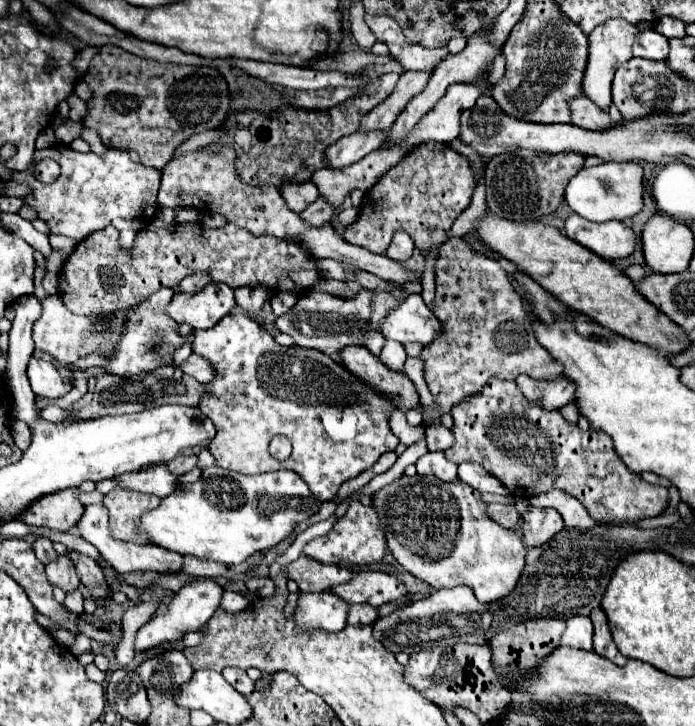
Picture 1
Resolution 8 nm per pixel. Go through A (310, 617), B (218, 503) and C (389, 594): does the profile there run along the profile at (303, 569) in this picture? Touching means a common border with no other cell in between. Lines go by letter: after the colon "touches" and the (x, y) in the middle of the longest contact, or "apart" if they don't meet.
A: touches (315, 592)
B: apart
C: touches (342, 583)

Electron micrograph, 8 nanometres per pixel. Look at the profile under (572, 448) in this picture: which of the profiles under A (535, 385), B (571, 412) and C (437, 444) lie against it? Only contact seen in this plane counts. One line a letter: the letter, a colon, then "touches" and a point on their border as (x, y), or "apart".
A: touches (531, 400)
B: touches (564, 419)
C: touches (453, 440)

